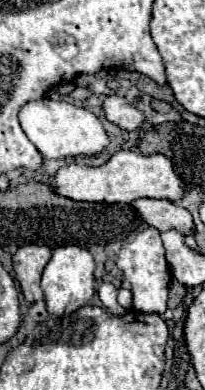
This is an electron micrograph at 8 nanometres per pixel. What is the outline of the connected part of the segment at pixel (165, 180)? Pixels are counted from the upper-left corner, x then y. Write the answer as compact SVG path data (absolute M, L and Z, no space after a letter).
M117 151L107 165L103 167L81 167L81 165L67 165L57 171L53 177L55 191L63 197L75 201L95 201L95 203L133 203L135 199L151 197L151 199L169 199L179 201L183 191L183 181L173 169L173 163L161 155L141 155L135 151Z

